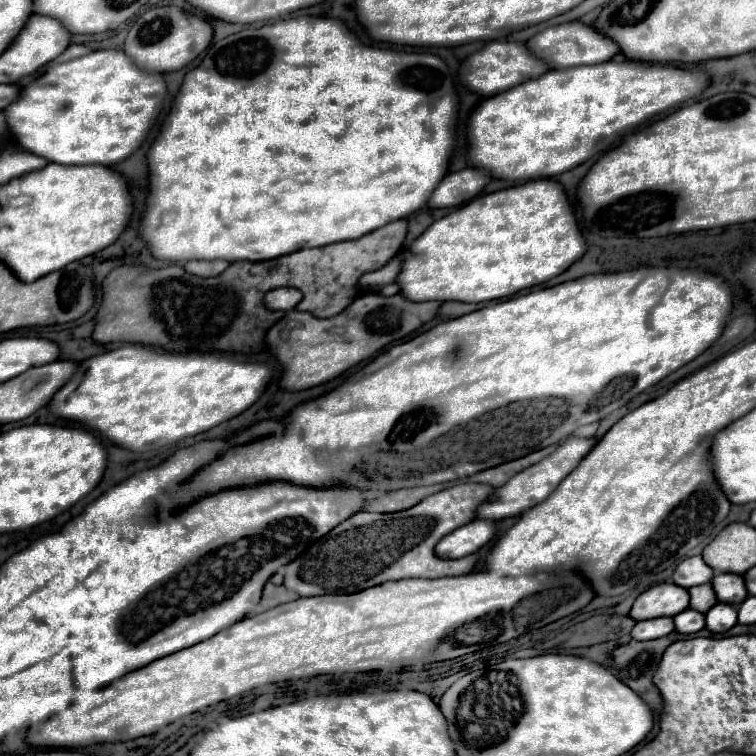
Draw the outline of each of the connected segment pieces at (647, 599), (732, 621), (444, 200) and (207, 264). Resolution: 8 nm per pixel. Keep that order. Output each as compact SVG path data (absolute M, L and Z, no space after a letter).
M660 583L636 597L630 617L634 621L654 619L654 617L674 617L684 609L688 609L688 605L690 597L686 589L674 583Z
M716 603L716 605L706 613L706 627L708 627L712 633L724 633L724 631L728 631L730 627L736 625L736 617L738 617L738 611L736 611L734 605Z
M462 169L456 173L448 173L442 179L442 185L438 185L428 201L428 207L440 209L440 207L456 207L470 199L474 199L492 177L486 177L486 173L478 173L478 169Z
M188 261L184 269L188 273L200 275L200 277L216 277L220 275L230 263L228 261Z

